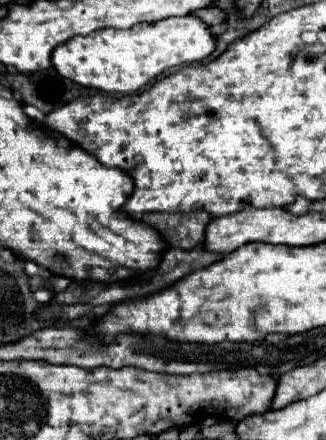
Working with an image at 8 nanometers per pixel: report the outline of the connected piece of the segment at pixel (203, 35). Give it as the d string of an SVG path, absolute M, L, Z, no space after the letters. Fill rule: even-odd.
M176 16L156 24L136 24L128 30L106 28L92 36L74 36L54 50L52 62L60 76L80 86L98 88L110 94L132 94L172 66L204 60L214 48L216 38L208 24L198 16Z

